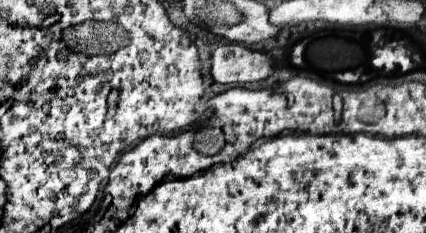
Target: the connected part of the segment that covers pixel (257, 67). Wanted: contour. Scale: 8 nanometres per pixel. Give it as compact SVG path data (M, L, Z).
M237 43L217 47L209 61L215 83L253 83L267 79L273 71L271 59L267 55L249 51Z

